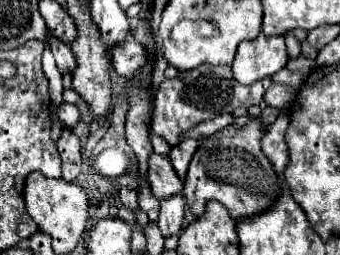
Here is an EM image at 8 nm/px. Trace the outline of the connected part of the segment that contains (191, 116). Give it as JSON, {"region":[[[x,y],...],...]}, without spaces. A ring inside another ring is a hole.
{"region":[[[201,64],[193,70],[179,72],[177,78],[163,80],[155,92],[155,114],[153,114],[151,130],[157,136],[161,136],[169,146],[175,146],[179,142],[181,132],[197,126],[199,122],[217,118],[221,114],[231,114],[235,108],[241,108],[241,106],[249,108],[259,104],[269,86],[271,86],[271,78],[263,78],[249,86],[241,86],[233,78],[231,66]]]}

